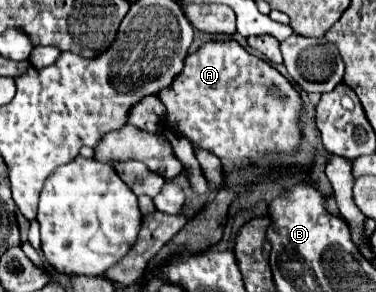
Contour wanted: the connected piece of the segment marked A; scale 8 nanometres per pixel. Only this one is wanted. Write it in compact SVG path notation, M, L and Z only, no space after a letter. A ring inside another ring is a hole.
M234 38L208 40L196 52L188 54L182 72L174 76L168 88L158 92L158 98L166 108L162 128L188 140L192 148L204 148L212 152L220 160L256 160L256 156L264 156L268 152L292 156L302 146L300 124L304 116L304 102L300 92L274 66L250 54Z

